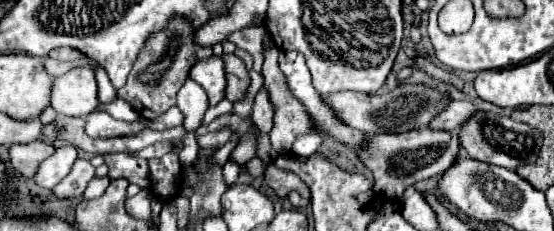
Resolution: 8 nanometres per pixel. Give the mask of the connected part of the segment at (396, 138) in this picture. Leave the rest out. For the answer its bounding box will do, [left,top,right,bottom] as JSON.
[356,129,458,203]

